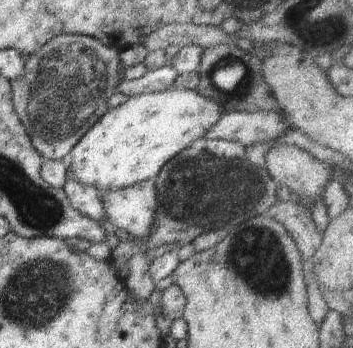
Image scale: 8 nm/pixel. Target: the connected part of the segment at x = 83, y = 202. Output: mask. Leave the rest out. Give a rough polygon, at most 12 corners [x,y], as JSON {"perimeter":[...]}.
{"perimeter":[[69,173],[63,187],[77,211],[100,224],[99,190]]}

